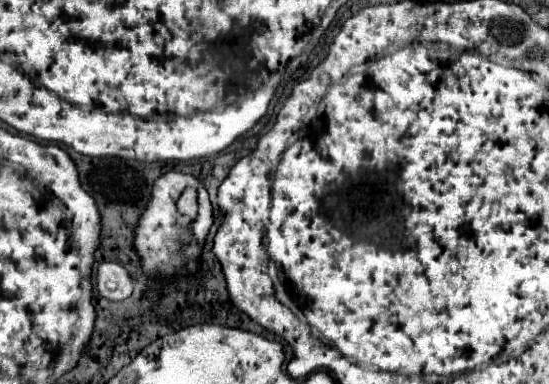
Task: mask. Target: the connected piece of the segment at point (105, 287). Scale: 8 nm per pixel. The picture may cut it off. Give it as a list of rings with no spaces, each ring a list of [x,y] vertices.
[[[105,262],[97,272],[97,290],[103,298],[111,302],[121,302],[131,296],[133,282],[127,270],[115,262]]]

